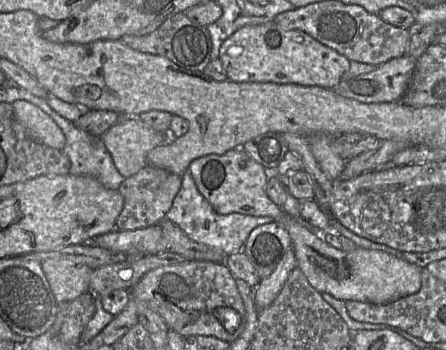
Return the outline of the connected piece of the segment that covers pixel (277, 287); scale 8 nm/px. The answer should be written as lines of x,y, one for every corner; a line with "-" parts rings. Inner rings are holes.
291,249
284,254
275,270
260,280
253,290
254,303
259,311
266,309
273,302
296,266
296,256

